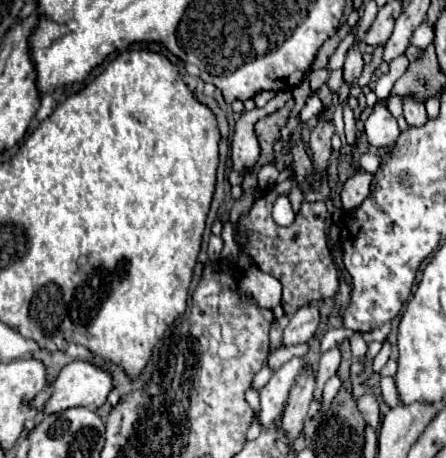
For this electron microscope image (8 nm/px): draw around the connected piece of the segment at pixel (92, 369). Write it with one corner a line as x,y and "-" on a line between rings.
72,361
52,381
52,395
44,405
44,413
60,413
70,407
98,411
98,407
106,403
110,391
110,373
86,361

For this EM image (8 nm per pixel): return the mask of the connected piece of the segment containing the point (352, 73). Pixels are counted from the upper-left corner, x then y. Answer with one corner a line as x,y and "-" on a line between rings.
354,47
354,49
346,55
346,63
344,63
344,81
348,81
348,83
354,85
354,79
362,73
362,67
364,67
362,55
360,55
360,51

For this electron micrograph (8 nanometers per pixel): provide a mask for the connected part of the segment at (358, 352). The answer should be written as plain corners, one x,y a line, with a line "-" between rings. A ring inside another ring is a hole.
359,334
353,335
349,340
352,356
356,359
362,359
368,349
366,341

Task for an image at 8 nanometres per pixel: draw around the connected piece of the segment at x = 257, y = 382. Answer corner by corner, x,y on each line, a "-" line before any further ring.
264,367
264,369
260,369
256,375
254,375
254,381
252,381
252,389
256,389
256,391
260,391
266,383
268,383
268,379
272,377
272,369
270,367

